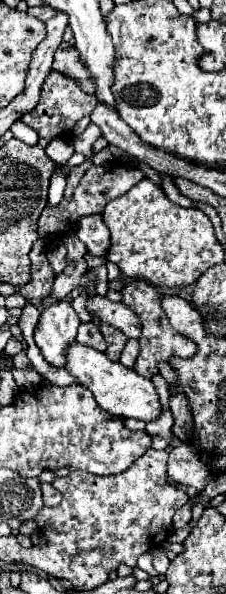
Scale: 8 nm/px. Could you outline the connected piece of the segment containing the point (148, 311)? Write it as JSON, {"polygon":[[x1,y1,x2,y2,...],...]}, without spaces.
{"polygon":[[138,279,138,281,132,281,132,283,124,285,120,293,122,293,122,303,128,305,138,315,138,319,142,323,142,335,138,339,140,341,140,353,138,353,136,363,134,363,134,371,136,373,140,373,142,377,152,379,158,373,158,363,162,363,162,361,168,363,172,357,190,359,190,357,194,357,198,353,198,345,190,337,178,333,170,325,162,305,160,305,160,293,158,293,158,289,154,285,150,285,144,279]]}

